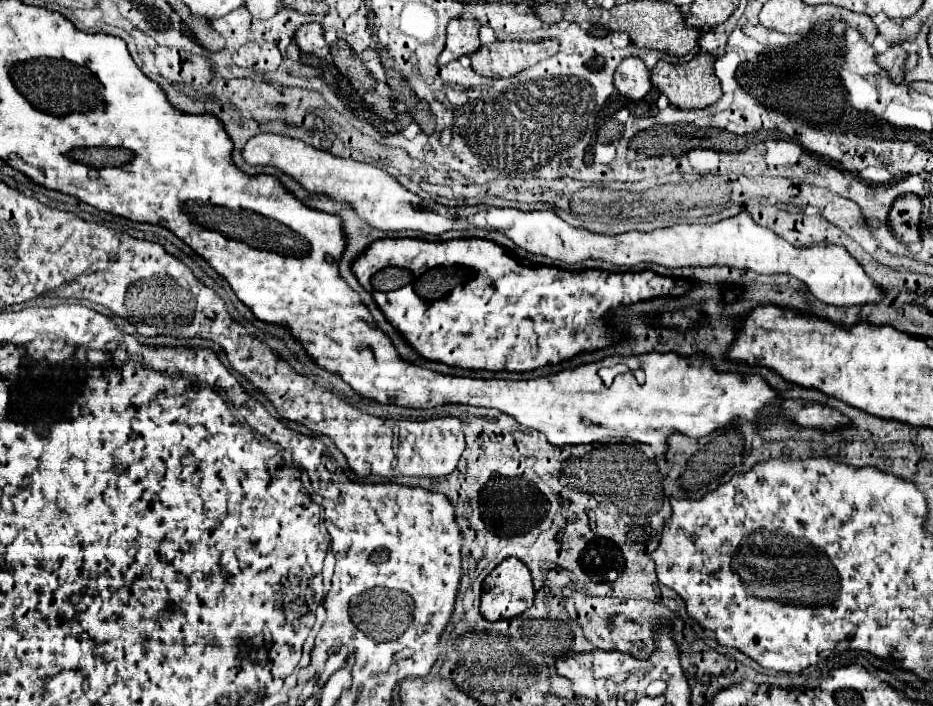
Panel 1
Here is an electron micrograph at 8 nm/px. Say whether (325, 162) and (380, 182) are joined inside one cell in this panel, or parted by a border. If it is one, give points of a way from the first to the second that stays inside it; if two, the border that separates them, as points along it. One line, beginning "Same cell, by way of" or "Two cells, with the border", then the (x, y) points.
Same cell, by way of (353, 177)

